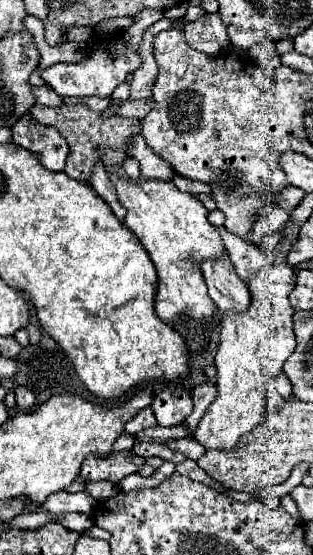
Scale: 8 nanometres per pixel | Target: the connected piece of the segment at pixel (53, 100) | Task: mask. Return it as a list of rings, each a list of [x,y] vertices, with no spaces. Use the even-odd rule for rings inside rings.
[[[48,84],[36,86],[36,88],[32,88],[32,92],[36,96],[36,104],[40,104],[40,106],[60,106],[60,104],[64,104],[62,96],[52,92],[52,88],[48,88]]]

